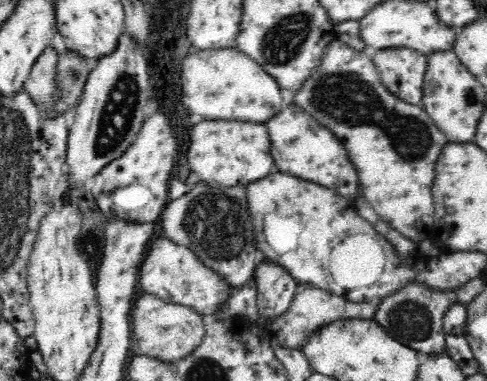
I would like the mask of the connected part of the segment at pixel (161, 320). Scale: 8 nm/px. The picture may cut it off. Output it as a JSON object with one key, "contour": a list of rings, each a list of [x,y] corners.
{"contour":[[[143,294],[135,302],[135,314],[133,318],[133,334],[137,340],[135,350],[141,350],[141,354],[151,358],[157,358],[163,362],[175,362],[185,358],[197,349],[206,334],[206,320],[197,314],[191,307],[167,304],[164,300],[153,298],[151,294]]]}

